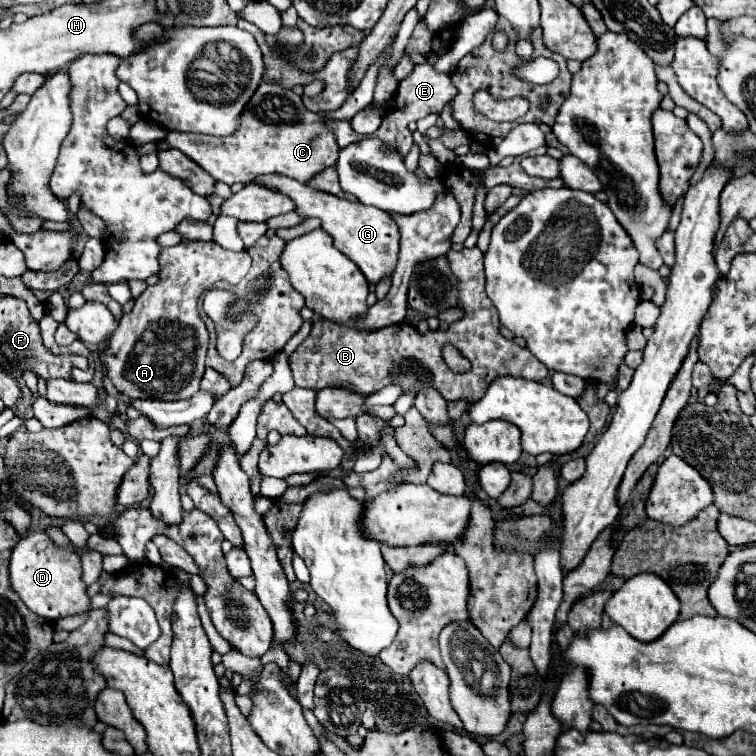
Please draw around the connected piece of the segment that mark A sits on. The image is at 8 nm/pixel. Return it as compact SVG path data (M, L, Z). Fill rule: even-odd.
M183 241L173 247L167 247L159 255L159 281L153 287L147 287L137 299L129 315L121 317L119 331L107 341L105 351L99 351L99 361L107 369L107 377L115 389L125 397L141 399L191 399L199 391L199 381L205 371L205 353L209 345L209 333L199 315L197 301L199 297L217 281L229 281L235 285L245 277L251 267L251 255L247 249L229 251L219 247L213 241Z

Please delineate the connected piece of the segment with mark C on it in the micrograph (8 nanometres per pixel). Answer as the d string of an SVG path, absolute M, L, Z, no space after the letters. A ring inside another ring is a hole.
M261 81L249 105L245 105L239 127L227 141L221 141L211 135L193 135L181 131L167 131L165 143L179 149L189 159L193 159L203 171L207 171L215 181L233 185L249 183L257 175L279 173L295 181L305 183L307 177L313 177L325 167L335 165L339 145L327 127L323 125L325 117L311 113L299 95L291 89L285 89L277 81Z

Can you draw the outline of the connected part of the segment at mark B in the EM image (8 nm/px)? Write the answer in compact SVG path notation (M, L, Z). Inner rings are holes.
M473 247L473 249L463 249L459 253L449 251L447 253L449 265L451 265L451 273L457 279L457 291L459 291L459 307L463 309L463 317L455 323L449 325L447 331L425 331L421 333L417 327L409 325L409 323L397 323L391 327L383 327L377 329L373 333L359 333L357 329L341 329L341 325L333 325L333 321L325 321L325 319L317 319L313 323L313 329L309 333L309 337L291 353L289 363L291 363L291 371L295 377L295 385L303 387L303 389L313 389L319 391L323 387L343 387L353 391L355 395L367 399L371 393L381 391L387 385L399 385L403 389L403 393L419 393L421 389L437 389L447 401L457 401L457 399L467 399L469 403L479 401L485 393L485 389L489 387L489 381L493 381L493 377L503 377L503 375L513 375L513 377L523 377L523 379L531 379L531 381L543 381L549 375L549 369L545 369L545 365L541 365L541 361L537 361L527 349L515 345L511 339L505 339L499 333L499 317L497 317L497 309L491 303L491 299L485 293L485 271L483 271L483 253ZM443 343L451 343L455 345L469 361L471 361L471 371L467 373L453 373L441 357L441 347Z

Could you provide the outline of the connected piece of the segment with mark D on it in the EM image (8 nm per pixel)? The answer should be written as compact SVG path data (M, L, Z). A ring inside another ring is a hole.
M45 533L21 535L9 557L9 581L13 591L37 615L55 621L89 609L89 597L81 581L81 561L73 549L55 547Z

